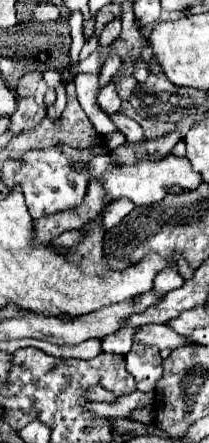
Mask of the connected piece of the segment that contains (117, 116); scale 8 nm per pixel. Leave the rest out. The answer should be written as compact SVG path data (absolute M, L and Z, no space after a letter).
M113 112L113 114L107 114L107 116L109 116L111 122L117 126L117 130L123 132L123 134L127 136L127 142L137 142L137 140L143 140L143 138L145 138L141 126L139 126L135 120L127 118L125 114L121 114L121 112Z

